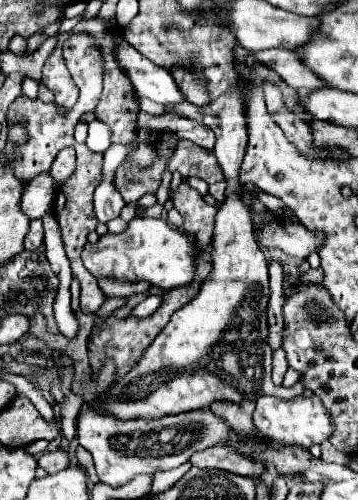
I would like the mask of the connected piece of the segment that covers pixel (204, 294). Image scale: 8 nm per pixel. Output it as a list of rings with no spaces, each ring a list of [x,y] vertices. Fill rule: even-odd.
[[[238,89],[228,91],[208,103],[206,107],[196,107],[192,103],[166,107],[168,113],[176,111],[182,117],[194,119],[214,131],[216,145],[214,155],[224,171],[226,177],[226,199],[218,207],[216,219],[214,219],[214,235],[212,235],[212,247],[210,247],[210,261],[212,271],[204,279],[200,293],[184,305],[184,309],[178,309],[170,323],[162,329],[162,333],[154,339],[154,343],[146,349],[144,361],[136,365],[130,373],[126,373],[122,379],[114,383],[110,389],[110,395],[102,399],[100,411],[110,413],[118,419],[156,419],[164,415],[176,415],[186,413],[192,409],[204,409],[210,407],[214,401],[232,401],[232,403],[244,403],[244,401],[256,401],[260,395],[272,395],[274,385],[268,381],[268,371],[264,371],[264,365],[272,363],[272,349],[268,345],[268,263],[264,253],[258,247],[258,241],[254,239],[252,221],[250,221],[250,207],[242,201],[242,185],[238,181],[240,165],[248,147],[248,121],[246,121],[246,95]]]

